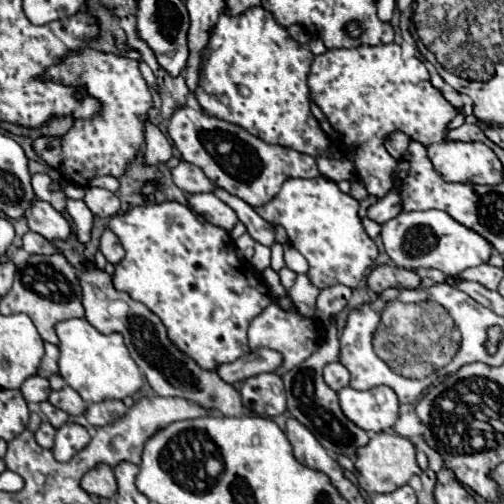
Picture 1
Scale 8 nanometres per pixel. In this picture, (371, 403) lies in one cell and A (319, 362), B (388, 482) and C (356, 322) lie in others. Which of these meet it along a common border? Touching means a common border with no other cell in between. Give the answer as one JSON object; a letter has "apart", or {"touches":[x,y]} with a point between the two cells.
{"A":{"touches":[349,418]},"B":{"touches":[381,431]},"C":{"touches":[377,386]}}

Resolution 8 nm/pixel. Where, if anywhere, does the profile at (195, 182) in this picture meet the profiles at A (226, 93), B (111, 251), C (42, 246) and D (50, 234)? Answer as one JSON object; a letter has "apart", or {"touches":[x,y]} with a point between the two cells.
{"A":"apart","B":"apart","C":"apart","D":"apart"}

